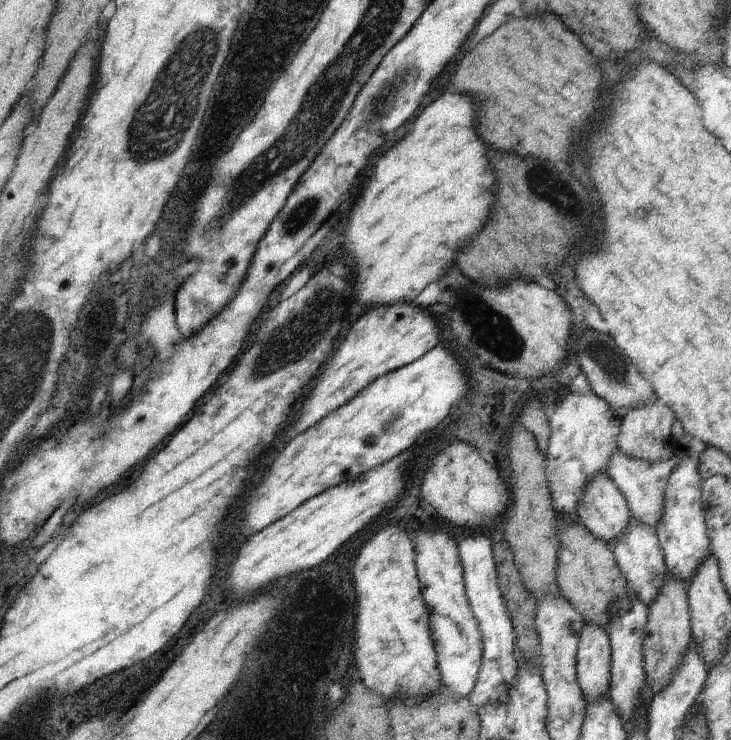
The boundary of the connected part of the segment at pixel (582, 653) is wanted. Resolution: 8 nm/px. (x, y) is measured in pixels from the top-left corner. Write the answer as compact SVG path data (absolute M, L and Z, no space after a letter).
M585 622L579 640L578 678L588 701L599 700L610 693L612 662L609 632Z

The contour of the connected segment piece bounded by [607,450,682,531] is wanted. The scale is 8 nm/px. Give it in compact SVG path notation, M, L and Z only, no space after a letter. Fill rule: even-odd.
M620 450L614 453L607 473L618 484L623 494L627 497L633 518L658 530L659 522L666 509L666 490L672 472L679 468L682 461L674 458L660 463L650 463L644 460L628 457Z

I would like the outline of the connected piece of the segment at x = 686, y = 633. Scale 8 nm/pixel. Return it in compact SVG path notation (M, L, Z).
M669 572L668 580L660 596L649 606L650 616L646 626L643 654L646 680L648 684L651 684L651 690L657 695L661 694L663 688L669 686L674 680L674 675L682 666L688 653L688 647L691 646L690 605L687 586Z

